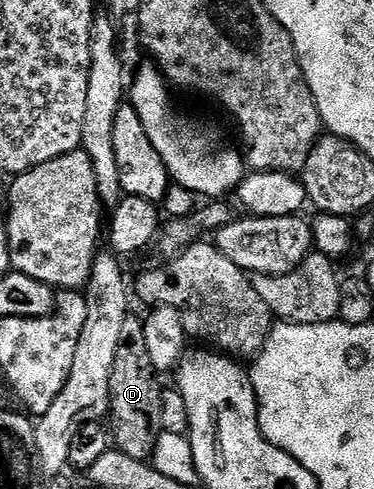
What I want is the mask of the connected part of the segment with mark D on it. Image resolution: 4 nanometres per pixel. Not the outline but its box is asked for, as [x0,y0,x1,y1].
[108,314,162,461]

